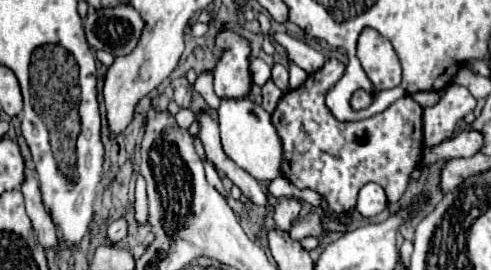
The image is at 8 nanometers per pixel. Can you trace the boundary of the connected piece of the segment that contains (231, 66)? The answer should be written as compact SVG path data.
M222 26L216 34L216 48L222 50L214 66L214 90L220 98L244 98L252 86L250 42Z

